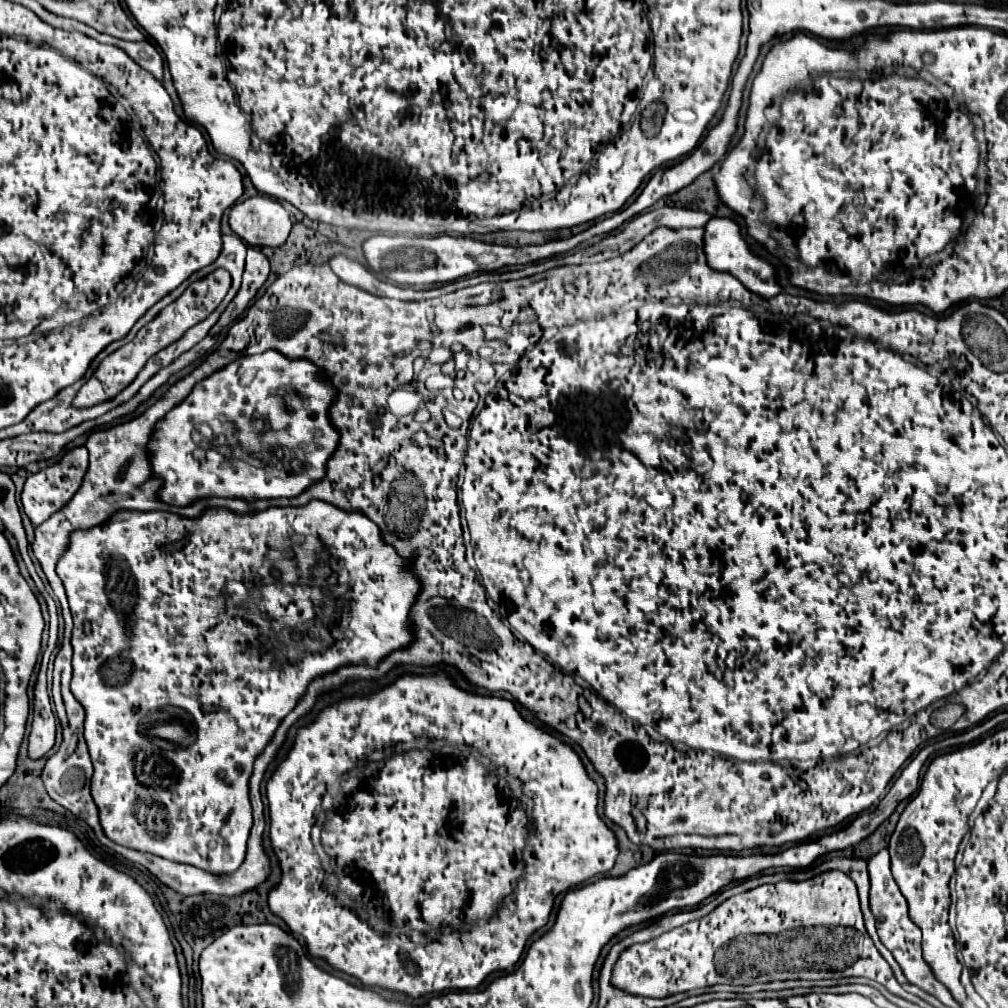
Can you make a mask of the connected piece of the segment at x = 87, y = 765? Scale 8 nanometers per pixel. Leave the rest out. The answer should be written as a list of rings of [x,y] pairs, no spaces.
[[[53,753],[47,763],[45,763],[45,769],[41,773],[43,777],[43,783],[47,793],[59,803],[63,805],[65,809],[69,809],[73,815],[81,817],[83,821],[87,821],[91,827],[97,827],[99,829],[99,813],[97,813],[97,805],[91,797],[91,789],[89,789],[89,779],[93,775],[93,763],[91,763],[91,757],[89,753]]]

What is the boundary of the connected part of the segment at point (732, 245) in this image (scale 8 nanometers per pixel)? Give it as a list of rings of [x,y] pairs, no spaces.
[[[713,217],[713,221],[709,221],[705,225],[705,253],[707,253],[709,267],[713,267],[717,271],[729,271],[733,277],[737,277],[753,293],[757,293],[765,299],[781,293],[781,285],[777,281],[775,267],[749,247],[749,243],[745,241],[745,237],[741,233],[741,227],[733,219]]]

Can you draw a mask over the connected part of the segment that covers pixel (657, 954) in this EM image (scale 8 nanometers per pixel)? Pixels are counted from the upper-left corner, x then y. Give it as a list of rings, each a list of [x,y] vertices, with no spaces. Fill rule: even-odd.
[[[837,869],[805,881],[779,881],[737,893],[697,921],[671,929],[653,941],[627,947],[613,965],[611,985],[639,997],[667,997],[717,983],[751,985],[777,979],[833,977],[869,977],[893,995],[907,1001],[915,999],[897,983],[889,963],[873,945],[863,925],[857,885]],[[811,927],[839,929],[841,935],[793,935],[795,929]]]

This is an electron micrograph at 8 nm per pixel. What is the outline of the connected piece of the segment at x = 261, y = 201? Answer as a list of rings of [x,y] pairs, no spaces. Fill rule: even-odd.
[[[261,195],[233,205],[229,225],[251,247],[283,245],[291,231],[289,213],[275,199]]]

